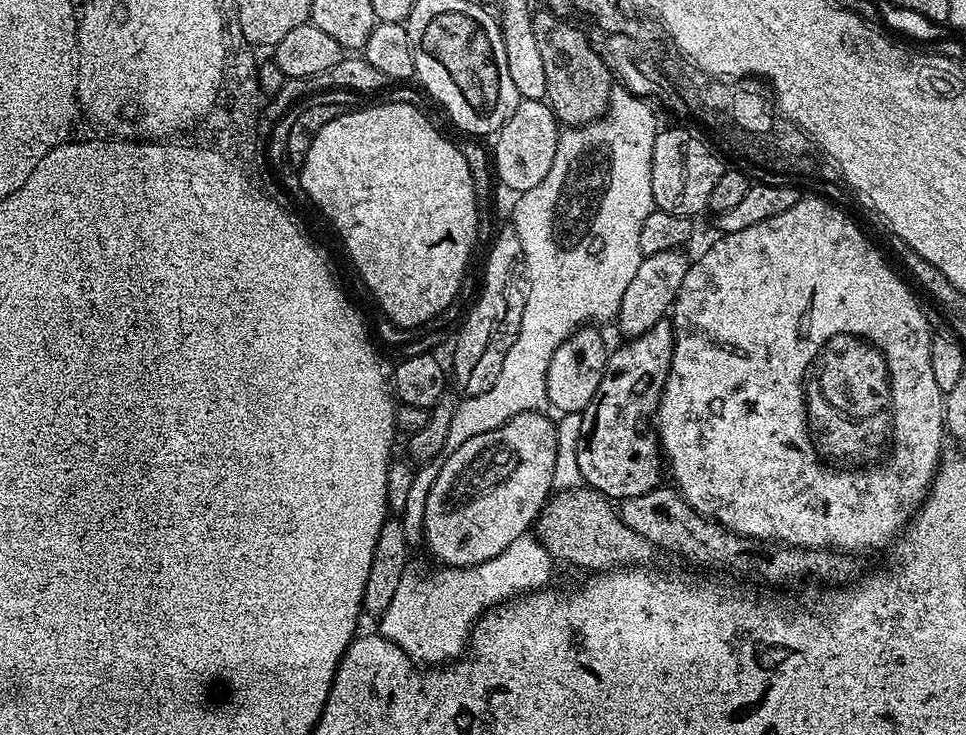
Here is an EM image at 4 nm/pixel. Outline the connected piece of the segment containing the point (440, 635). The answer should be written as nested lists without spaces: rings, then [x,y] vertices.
[[[525,534],[514,538],[502,554],[490,558],[481,564],[475,564],[469,568],[437,567],[437,572],[429,576],[412,576],[406,574],[402,578],[402,586],[394,593],[394,599],[390,606],[378,617],[379,635],[384,636],[390,642],[394,642],[420,666],[439,666],[453,660],[460,659],[470,644],[470,633],[473,624],[484,615],[485,612],[504,604],[513,596],[523,596],[525,592],[534,592],[545,587],[544,584],[552,576],[554,561],[552,555],[546,550],[546,546],[540,544],[535,535]]]

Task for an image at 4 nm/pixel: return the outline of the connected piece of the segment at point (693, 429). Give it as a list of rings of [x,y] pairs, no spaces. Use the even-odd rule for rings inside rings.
[[[801,195],[790,210],[782,214],[774,214],[774,218],[766,218],[766,222],[757,222],[754,226],[749,226],[747,230],[734,230],[725,232],[715,237],[717,240],[701,254],[697,260],[693,259],[686,270],[686,278],[682,278],[682,290],[678,290],[676,302],[672,306],[670,313],[670,323],[674,334],[674,354],[672,355],[672,365],[670,374],[664,383],[664,393],[660,399],[660,408],[656,411],[654,421],[660,441],[663,455],[666,457],[666,468],[672,471],[675,487],[681,496],[695,512],[707,516],[709,520],[714,520],[729,532],[736,532],[739,536],[749,537],[757,542],[776,541],[785,546],[794,548],[807,548],[809,550],[839,550],[841,553],[848,552],[868,552],[871,548],[887,549],[905,531],[906,525],[916,515],[924,497],[927,496],[929,488],[932,486],[932,479],[936,477],[936,469],[940,467],[942,453],[945,451],[944,440],[946,441],[946,425],[944,423],[944,398],[946,393],[938,386],[938,381],[934,378],[934,370],[930,366],[930,354],[932,353],[932,338],[934,329],[928,325],[928,320],[924,317],[924,312],[920,309],[920,304],[916,301],[916,296],[900,281],[900,276],[880,257],[880,252],[864,237],[864,232],[843,212],[840,208],[835,208],[828,200],[819,200],[816,196]],[[820,352],[820,401],[816,408],[807,408],[804,405],[804,375],[808,372],[808,367],[816,360],[816,355]]]

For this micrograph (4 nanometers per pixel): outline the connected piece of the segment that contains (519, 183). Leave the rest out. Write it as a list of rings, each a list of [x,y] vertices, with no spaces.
[[[521,100],[520,105],[506,118],[506,122],[495,133],[496,152],[494,150],[494,176],[512,191],[519,194],[526,190],[534,190],[550,174],[550,166],[554,166],[554,154],[558,154],[558,138],[562,128],[552,112],[552,105],[544,100]]]

